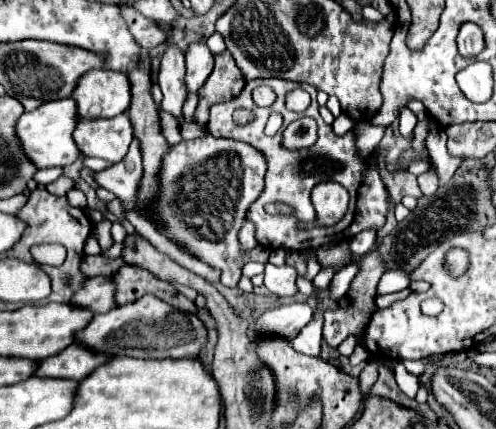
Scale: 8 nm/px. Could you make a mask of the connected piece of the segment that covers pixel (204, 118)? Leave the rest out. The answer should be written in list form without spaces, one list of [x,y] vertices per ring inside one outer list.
[[[229,51],[217,53],[213,57],[215,57],[215,69],[205,81],[205,85],[199,89],[199,105],[195,117],[197,123],[201,125],[207,125],[211,105],[233,99],[245,87],[245,77]]]

